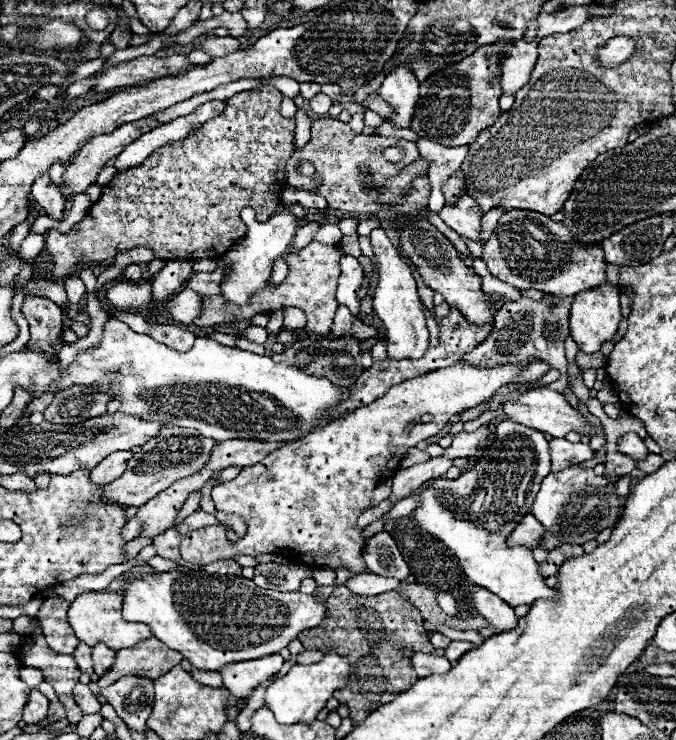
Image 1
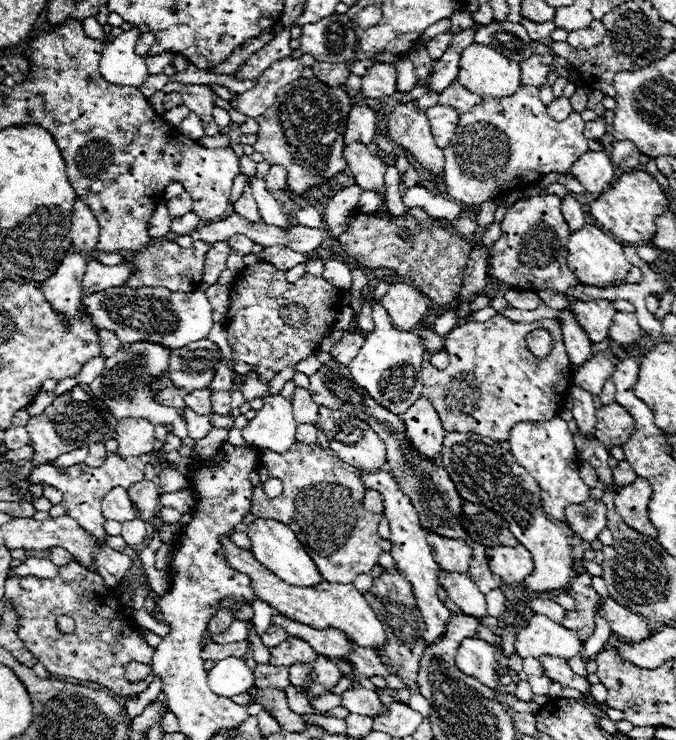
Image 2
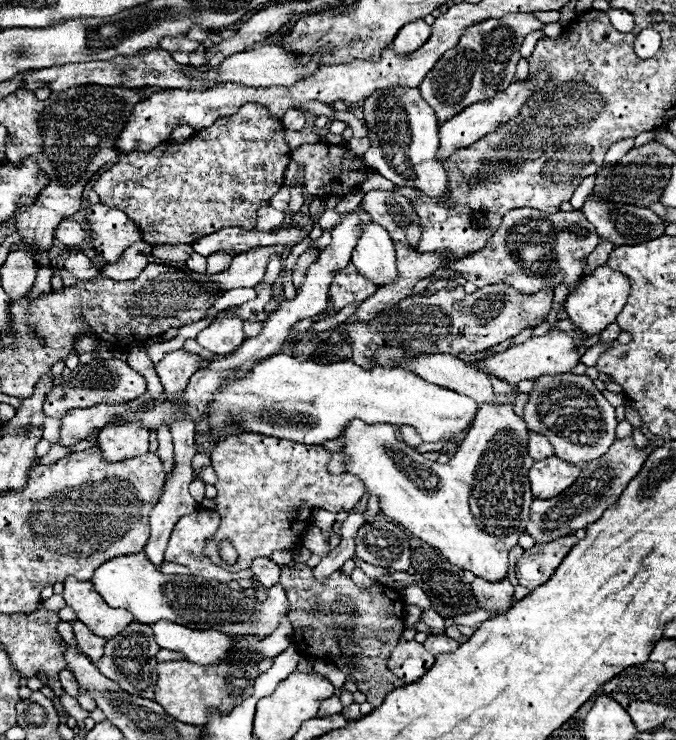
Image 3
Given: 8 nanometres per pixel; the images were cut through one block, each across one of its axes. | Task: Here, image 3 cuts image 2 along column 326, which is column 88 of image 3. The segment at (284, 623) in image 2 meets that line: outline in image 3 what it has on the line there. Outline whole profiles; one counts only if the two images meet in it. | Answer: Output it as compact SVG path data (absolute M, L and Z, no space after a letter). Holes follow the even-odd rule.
M72 622L72 626L74 626L74 636L76 636L76 640L78 640L80 650L96 664L96 662L100 660L102 652L104 652L106 640L104 640L104 638L98 638L96 634L92 634L92 632L90 632L84 624L80 624L80 622Z

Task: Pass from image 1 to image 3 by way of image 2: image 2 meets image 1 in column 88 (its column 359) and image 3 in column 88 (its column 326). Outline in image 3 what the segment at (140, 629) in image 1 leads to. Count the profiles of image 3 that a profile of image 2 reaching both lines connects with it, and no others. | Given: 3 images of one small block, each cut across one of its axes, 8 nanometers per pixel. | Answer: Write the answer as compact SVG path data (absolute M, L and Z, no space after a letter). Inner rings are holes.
M68 576L64 580L62 596L66 604L74 608L78 620L100 638L112 638L134 622L134 616L128 610L110 608L94 590L92 582L78 582L76 578Z

